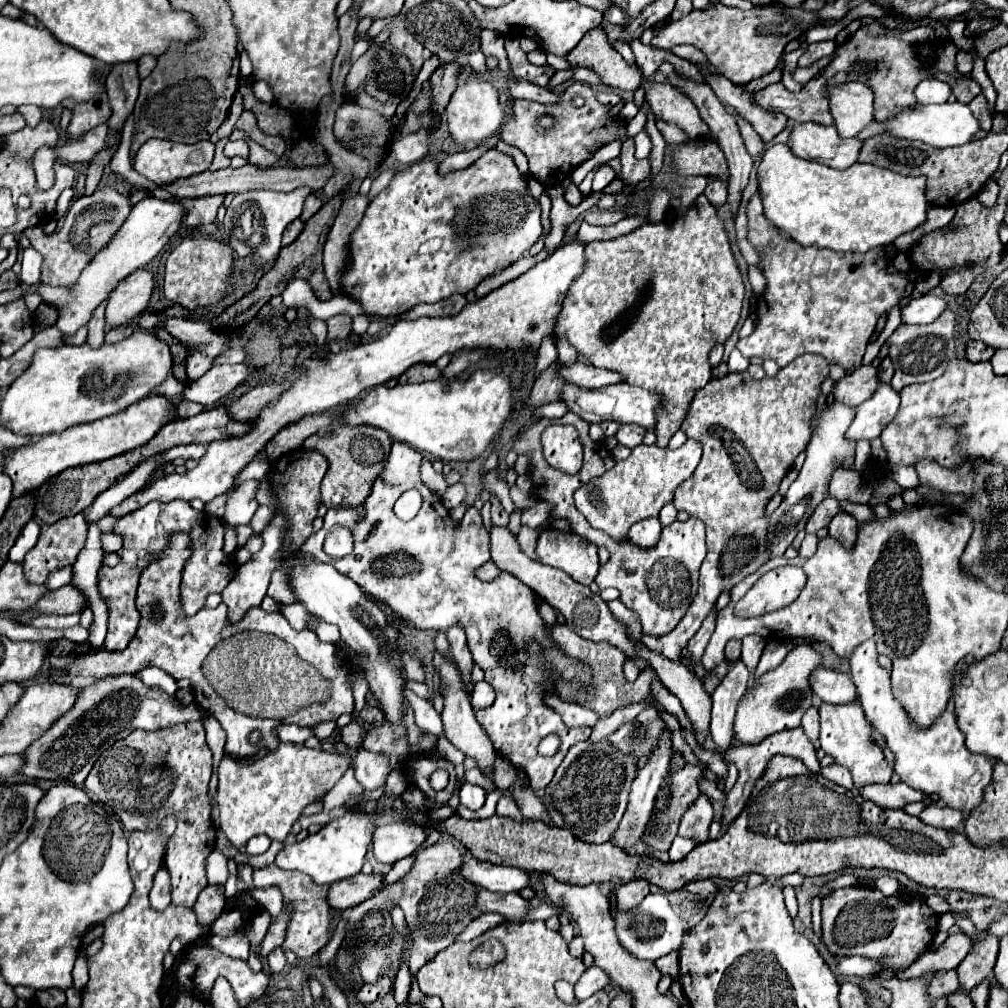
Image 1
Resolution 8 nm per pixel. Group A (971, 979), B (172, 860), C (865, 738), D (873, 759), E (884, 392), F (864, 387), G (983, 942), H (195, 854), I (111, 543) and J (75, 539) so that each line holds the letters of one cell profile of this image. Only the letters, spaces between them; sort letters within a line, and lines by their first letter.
A G
B H
C D
E
F
I
J

